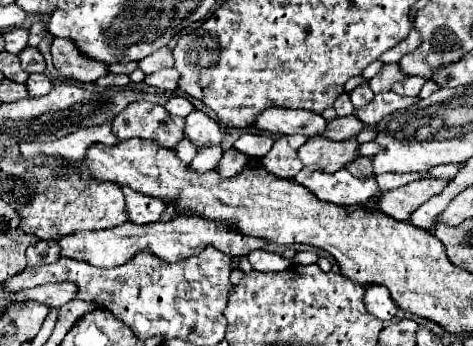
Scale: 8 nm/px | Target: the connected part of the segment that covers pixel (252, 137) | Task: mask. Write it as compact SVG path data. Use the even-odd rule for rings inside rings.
M244 132L240 134L240 138L234 142L234 148L248 154L250 158L262 158L268 154L268 150L272 148L274 138L262 132Z

